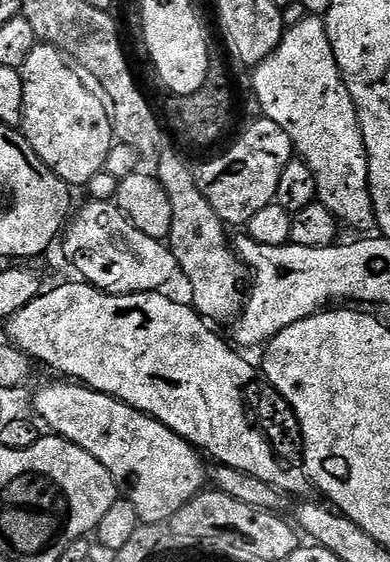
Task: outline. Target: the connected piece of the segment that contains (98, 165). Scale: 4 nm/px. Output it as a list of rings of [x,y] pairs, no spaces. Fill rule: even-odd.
[[[37,45],[21,65],[20,72],[25,105],[19,127],[21,133],[31,148],[35,148],[35,156],[39,156],[55,176],[62,178],[66,186],[88,187],[91,176],[105,169],[107,152],[111,152],[115,144],[113,119],[106,103],[85,87],[86,79],[56,46]]]

